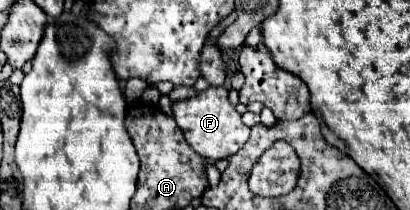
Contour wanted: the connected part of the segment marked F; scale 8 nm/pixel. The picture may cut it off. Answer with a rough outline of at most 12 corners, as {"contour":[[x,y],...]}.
{"contour":[[224,86],[172,104],[186,142],[206,160],[236,154],[250,128]]}

